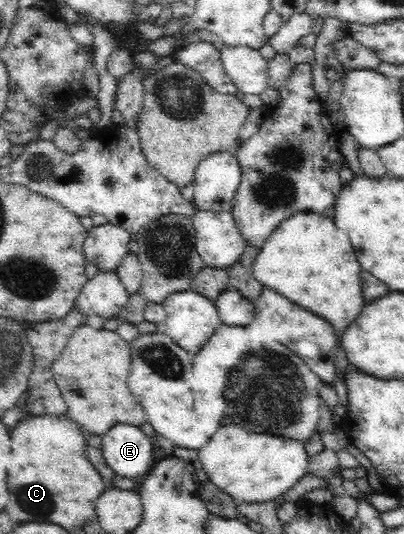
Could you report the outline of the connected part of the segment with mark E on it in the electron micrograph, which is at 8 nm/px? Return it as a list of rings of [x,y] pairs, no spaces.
[[[120,422],[101,437],[99,450],[112,471],[137,481],[144,473],[148,473],[154,447],[142,429],[128,425],[127,422]]]

